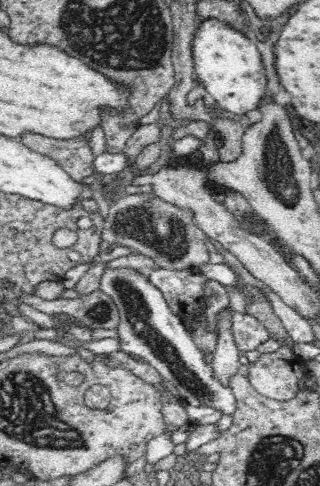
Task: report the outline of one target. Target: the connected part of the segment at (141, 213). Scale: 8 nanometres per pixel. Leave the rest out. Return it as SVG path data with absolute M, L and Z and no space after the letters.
M153 186L152 194L130 194L110 204L95 257L110 253L117 246L129 247L151 257L157 267L196 271L196 267L209 262L206 240L206 234L196 223L196 213L190 207L180 207L162 199Z

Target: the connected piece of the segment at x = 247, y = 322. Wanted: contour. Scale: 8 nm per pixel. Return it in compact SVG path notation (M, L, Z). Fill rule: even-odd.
M236 313L234 316L234 337L241 351L256 350L260 344L273 338L270 329L253 315Z

